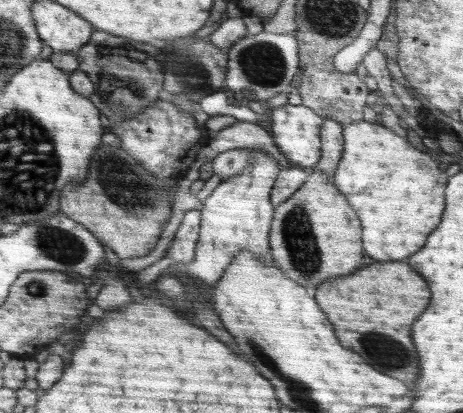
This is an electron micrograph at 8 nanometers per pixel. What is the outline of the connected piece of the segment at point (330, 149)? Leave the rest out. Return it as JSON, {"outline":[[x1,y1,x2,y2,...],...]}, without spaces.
{"outline":[[327,116,324,117,320,129,321,157,312,168,307,169,308,173,317,170,321,174,334,176,344,148,343,127,341,123,327,118]]}

